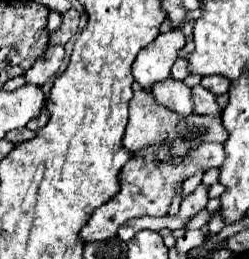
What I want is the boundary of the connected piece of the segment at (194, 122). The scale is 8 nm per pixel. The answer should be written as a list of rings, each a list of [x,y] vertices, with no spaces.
[[[135,92],[131,100],[131,118],[125,130],[123,146],[131,152],[139,152],[145,146],[151,144],[161,144],[169,140],[171,146],[171,156],[183,160],[191,150],[199,148],[205,142],[219,142],[223,144],[227,140],[227,130],[221,124],[221,116],[201,116],[201,114],[189,114],[189,116],[179,116],[177,112],[161,106],[153,94],[149,92]]]

